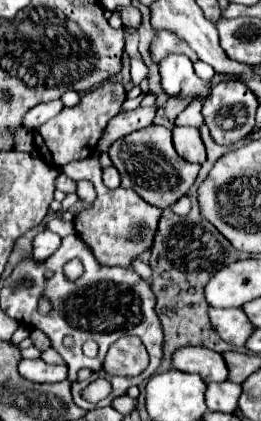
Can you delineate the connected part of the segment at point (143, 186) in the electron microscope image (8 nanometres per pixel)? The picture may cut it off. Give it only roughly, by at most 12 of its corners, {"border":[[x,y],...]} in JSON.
{"border":[[160,124],[122,136],[108,156],[122,186],[158,208],[186,196],[184,162]]}

